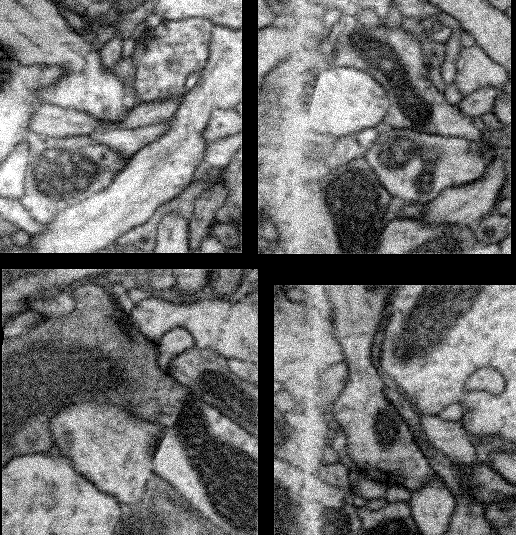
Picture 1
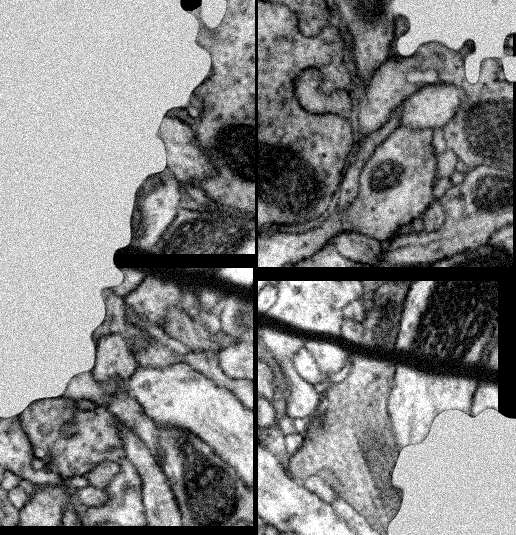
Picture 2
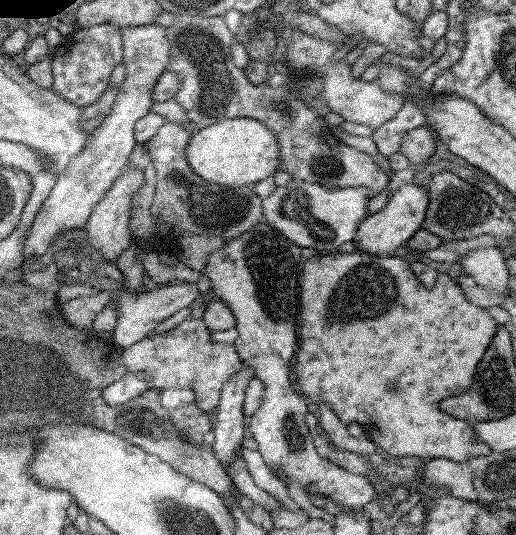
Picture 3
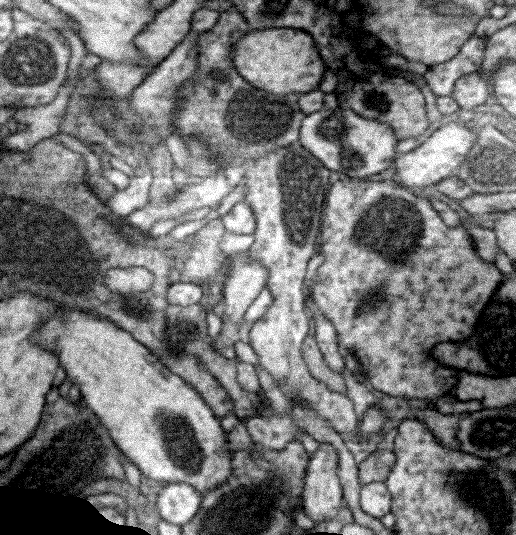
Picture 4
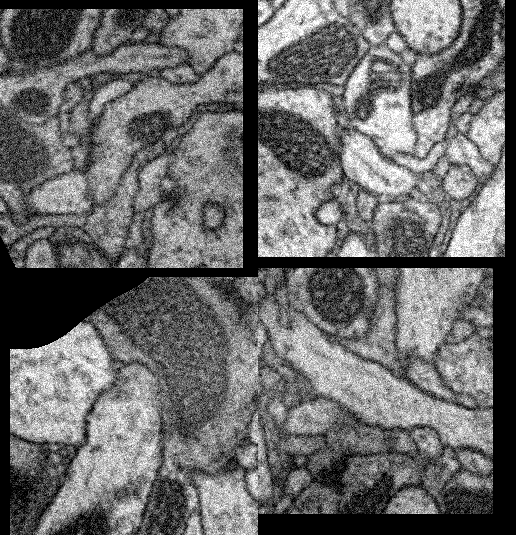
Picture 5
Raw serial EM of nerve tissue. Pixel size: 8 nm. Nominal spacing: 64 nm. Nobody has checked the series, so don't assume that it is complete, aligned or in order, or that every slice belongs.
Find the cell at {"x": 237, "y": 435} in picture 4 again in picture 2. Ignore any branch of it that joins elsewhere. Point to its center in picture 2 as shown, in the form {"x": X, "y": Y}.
{"x": 434, "y": 217}

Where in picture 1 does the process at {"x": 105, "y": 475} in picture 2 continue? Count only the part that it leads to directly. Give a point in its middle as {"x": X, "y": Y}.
{"x": 125, "y": 70}

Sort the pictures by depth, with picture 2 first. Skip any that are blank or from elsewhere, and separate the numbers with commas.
2, 1, 5, 3, 4

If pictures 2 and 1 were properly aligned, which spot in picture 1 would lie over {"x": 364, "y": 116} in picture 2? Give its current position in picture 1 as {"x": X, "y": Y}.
{"x": 443, "y": 430}

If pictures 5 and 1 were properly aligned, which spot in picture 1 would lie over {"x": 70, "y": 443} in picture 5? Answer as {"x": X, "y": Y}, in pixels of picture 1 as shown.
{"x": 118, "y": 509}

